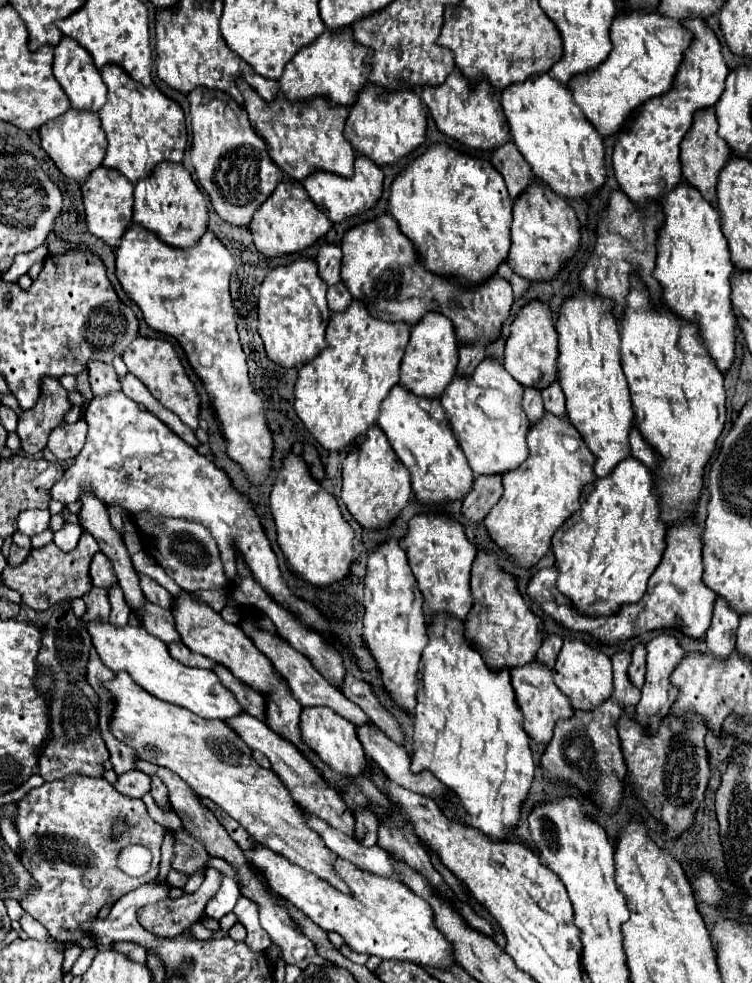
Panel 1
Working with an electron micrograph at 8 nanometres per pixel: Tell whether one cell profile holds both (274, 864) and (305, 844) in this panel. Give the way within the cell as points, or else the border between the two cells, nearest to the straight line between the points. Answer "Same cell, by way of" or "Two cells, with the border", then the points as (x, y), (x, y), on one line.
Two cells, with the border (255, 842), (261, 843), (272, 849), (272, 851), (283, 855), (294, 865), (314, 873), (314, 875), (331, 883), (332, 887), (337, 889)

